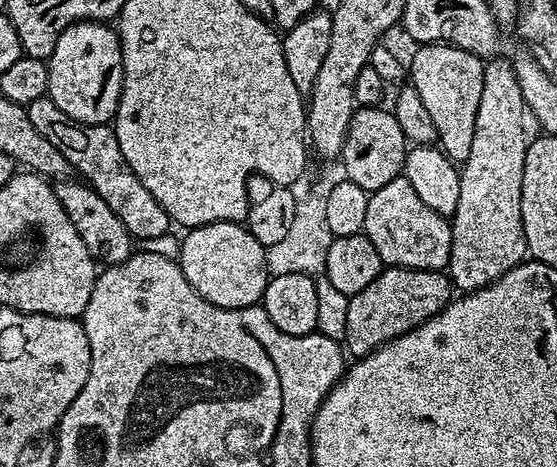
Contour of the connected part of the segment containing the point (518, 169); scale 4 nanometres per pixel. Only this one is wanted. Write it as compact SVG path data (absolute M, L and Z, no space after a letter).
M494 56L482 67L480 108L476 108L476 124L472 132L472 148L460 166L460 201L454 217L449 219L452 232L452 252L448 277L458 292L479 290L495 282L504 272L518 266L527 257L526 237L522 223L522 185L524 184L524 156L528 145L526 130L522 127L524 103L513 65Z

